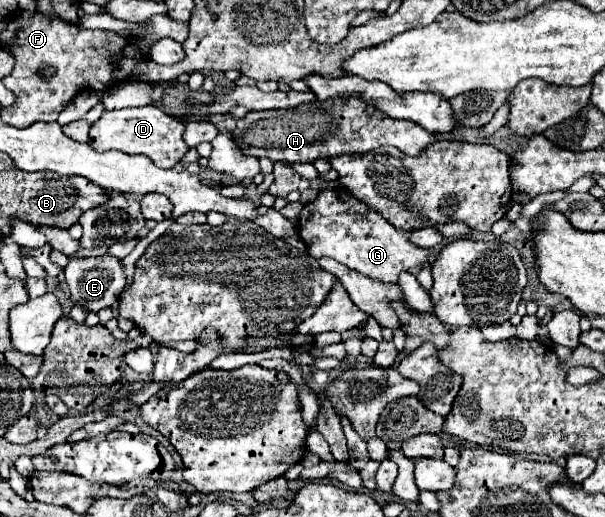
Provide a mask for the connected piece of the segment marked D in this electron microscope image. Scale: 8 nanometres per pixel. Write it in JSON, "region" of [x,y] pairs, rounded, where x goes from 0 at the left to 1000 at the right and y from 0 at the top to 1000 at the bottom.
{"region":[[[236,205],[236,209],[207,209],[207,213],[174,213],[170,224],[147,251],[147,279],[157,282],[160,294],[197,290],[207,298],[236,298],[250,306],[266,325],[289,321],[306,294],[312,290],[302,275],[306,240],[276,224],[263,205]]]}

